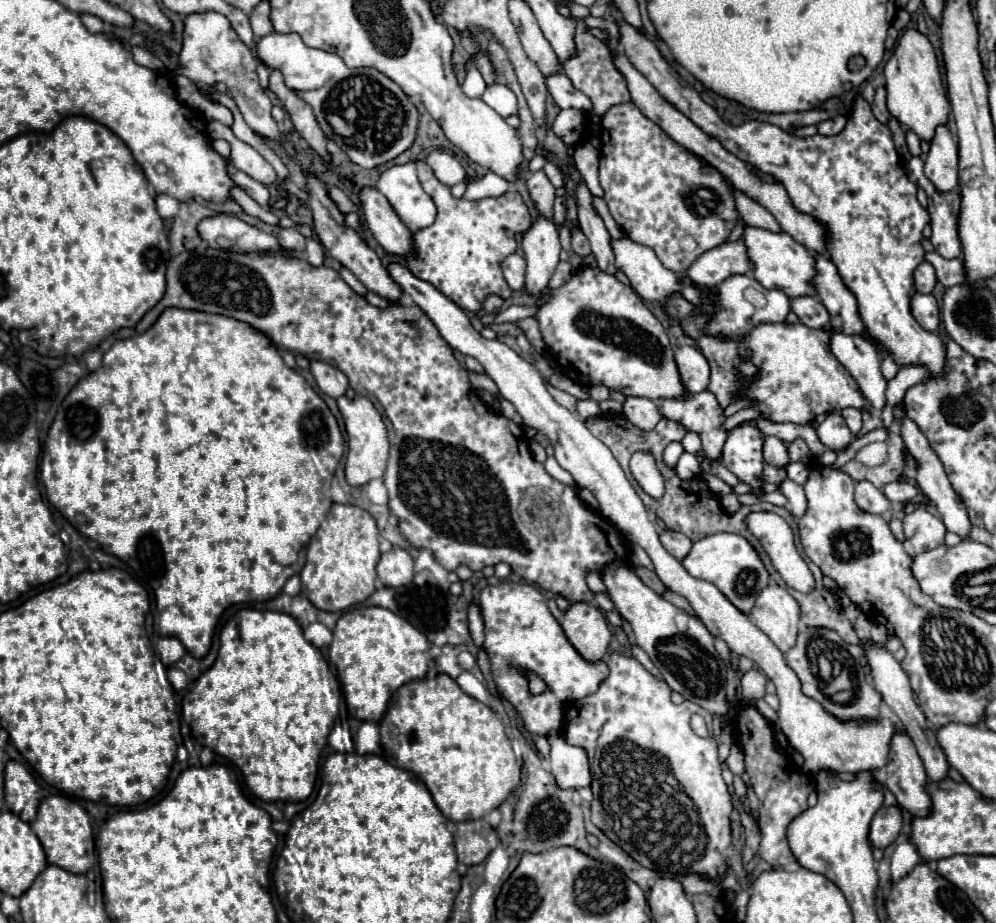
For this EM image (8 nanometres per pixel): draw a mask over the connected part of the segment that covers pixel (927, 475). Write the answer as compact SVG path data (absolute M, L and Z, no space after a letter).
M902 404L894 406L894 418L896 418L896 424L900 426L900 434L902 434L902 438L904 438L904 444L906 444L906 448L908 448L910 456L912 456L912 458L916 460L916 464L918 464L914 478L916 478L920 490L928 496L930 502L936 504L936 508L938 508L938 512L940 512L946 528L948 528L950 532L956 532L958 536L962 536L962 538L966 540L972 524L970 524L970 520L968 520L968 512L966 512L966 508L964 508L964 502L960 500L960 496L956 496L954 488L952 488L950 482L948 482L948 476L946 476L946 472L944 472L944 466L942 466L940 458L936 456L936 452L932 450L928 438L922 434L922 430L916 426L916 422L906 416L906 410L904 410Z

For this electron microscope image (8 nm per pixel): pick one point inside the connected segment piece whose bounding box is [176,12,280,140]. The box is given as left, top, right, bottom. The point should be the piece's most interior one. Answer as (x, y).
(212, 53)

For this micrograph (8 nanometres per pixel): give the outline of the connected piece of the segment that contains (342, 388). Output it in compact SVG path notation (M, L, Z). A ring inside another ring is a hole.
M314 360L314 362L310 362L310 372L314 374L316 384L324 394L328 394L332 398L340 398L346 394L348 378L336 366L322 362L322 360Z

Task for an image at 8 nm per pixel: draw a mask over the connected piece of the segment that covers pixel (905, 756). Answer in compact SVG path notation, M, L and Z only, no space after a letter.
M896 734L890 742L890 762L886 764L884 786L914 818L924 818L932 814L928 776L912 744L912 738L906 734Z

